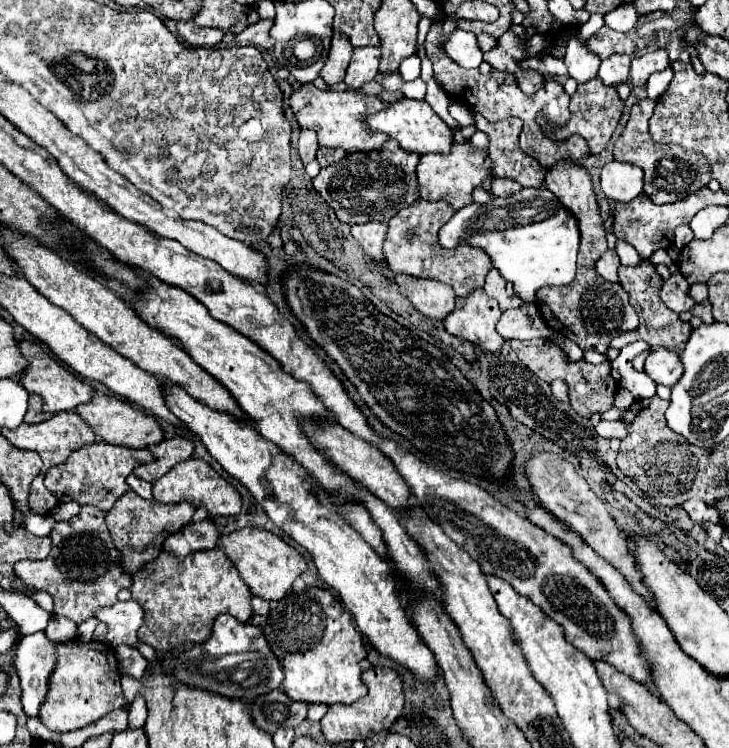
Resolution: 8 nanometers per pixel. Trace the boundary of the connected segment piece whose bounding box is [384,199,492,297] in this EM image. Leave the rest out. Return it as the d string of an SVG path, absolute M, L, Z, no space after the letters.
M416 199L410 207L400 209L390 221L388 221L388 235L384 241L384 257L388 267L394 273L404 273L404 275L414 275L420 279L436 279L446 285L450 285L458 297L468 297L474 289L484 285L486 273L492 269L490 257L484 251L478 251L476 247L460 247L460 249L444 249L438 243L438 229L454 215L454 209L446 201L426 201L426 199Z

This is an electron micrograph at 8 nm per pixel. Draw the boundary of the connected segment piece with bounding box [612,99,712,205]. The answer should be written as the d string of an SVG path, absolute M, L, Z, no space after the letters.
M642 99L638 101L632 111L630 119L614 143L614 159L616 161L626 161L634 163L644 171L644 193L656 203L656 205L666 205L666 203L676 203L680 199L686 199L692 191L698 191L708 185L712 179L710 175L710 165L706 157L698 151L688 151L678 145L660 145L656 143L650 133L648 133L648 119L652 117L654 111L654 101L652 99Z

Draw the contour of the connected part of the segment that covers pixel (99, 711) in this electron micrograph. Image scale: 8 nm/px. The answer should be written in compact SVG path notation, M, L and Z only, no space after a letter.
M68 641L58 647L58 667L50 677L48 699L40 709L40 723L52 731L72 731L96 723L112 711L128 711L120 689L120 669L114 647L104 641Z

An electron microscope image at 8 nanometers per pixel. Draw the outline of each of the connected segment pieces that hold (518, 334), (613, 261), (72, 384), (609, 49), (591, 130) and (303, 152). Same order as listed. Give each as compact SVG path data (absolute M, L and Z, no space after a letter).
M508 309L502 313L498 321L498 333L504 339L534 339L534 337L550 337L548 327L536 331L530 327L530 317L522 309Z
M606 251L606 253L598 259L598 263L596 263L598 275L602 275L604 279L608 279L610 283L618 283L618 267L620 267L618 255L616 255L616 253L610 253L610 251Z
M22 341L20 343L22 355L30 361L28 369L22 375L22 385L30 393L38 393L44 399L44 411L50 413L60 413L60 411L72 411L82 403L88 403L92 399L92 387L84 381L78 379L74 373L70 373L66 367L62 367L50 353L46 353L46 347L38 341Z
M602 27L596 35L592 35L588 41L586 41L588 49L598 55L600 59L606 59L610 57L612 53L626 53L626 55L634 55L638 51L638 45L632 41L630 35L624 35L624 33L618 33L618 31L612 31L610 27Z
M596 77L596 79L592 79L584 85L578 85L576 93L572 95L572 99L570 99L570 113L572 115L570 115L570 121L568 121L568 131L582 135L588 141L590 153L598 155L600 151L606 149L614 129L618 127L622 109L624 109L624 103L620 101L616 89L602 85L602 81Z
M302 131L300 133L300 143L298 143L298 153L304 165L308 165L310 161L314 161L316 157L316 149L318 149L318 139L316 139L316 131Z

